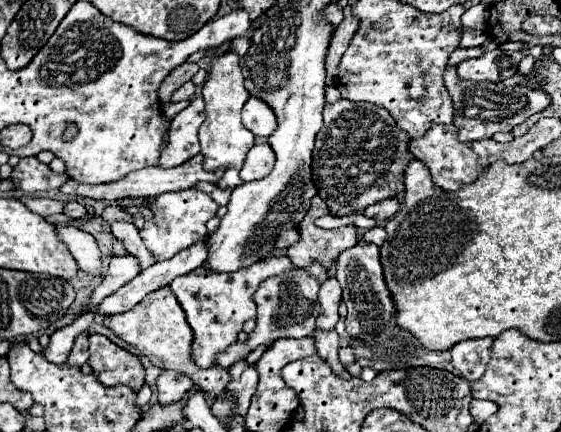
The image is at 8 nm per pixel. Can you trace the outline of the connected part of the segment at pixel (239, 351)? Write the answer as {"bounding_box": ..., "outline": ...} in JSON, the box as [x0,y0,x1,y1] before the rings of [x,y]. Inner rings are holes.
{"bounding_box":[216,272,318,368],"outline":[[[288,272],[282,276],[268,278],[260,284],[258,292],[254,294],[254,302],[258,306],[258,318],[256,328],[248,336],[246,342],[236,342],[228,350],[220,352],[216,356],[216,364],[230,368],[236,360],[244,358],[248,352],[252,352],[260,344],[270,344],[278,338],[304,338],[314,334],[314,322],[318,318],[318,282],[312,280],[306,272]],[[300,294],[308,294],[306,298],[300,298]]]}

